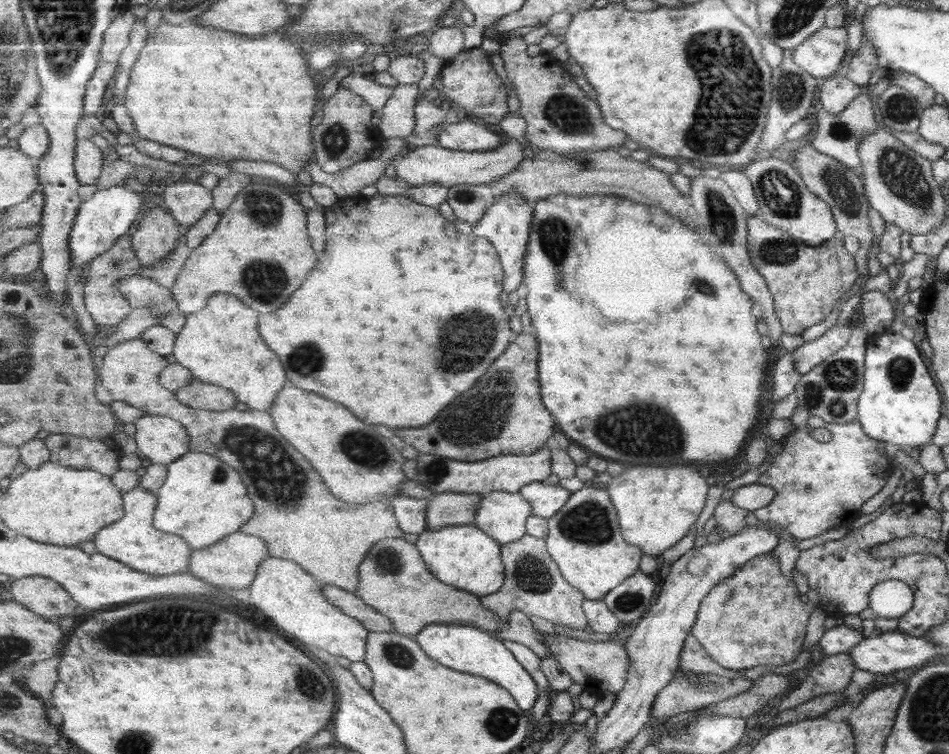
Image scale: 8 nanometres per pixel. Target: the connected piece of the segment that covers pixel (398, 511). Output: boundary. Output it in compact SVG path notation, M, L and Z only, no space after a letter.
M401 495L390 498L395 518L404 533L420 535L427 531L427 507L429 498L417 499Z

